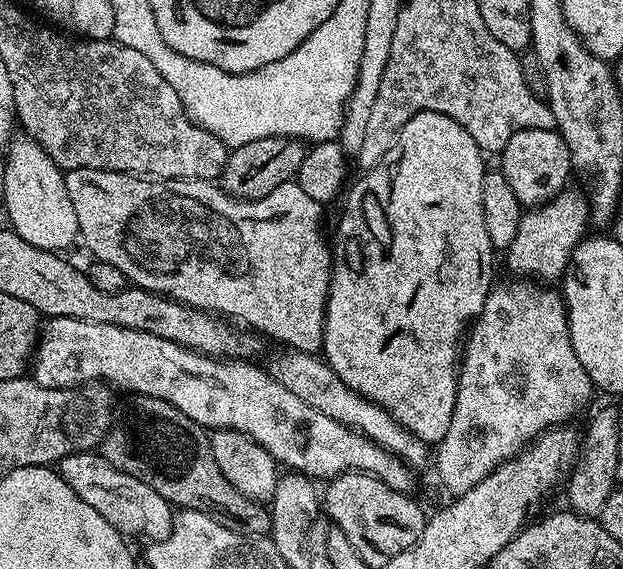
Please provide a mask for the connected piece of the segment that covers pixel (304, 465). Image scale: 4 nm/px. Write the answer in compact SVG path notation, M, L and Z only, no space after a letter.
M52 317L43 324L38 336L38 346L34 351L34 378L43 387L74 387L103 381L109 385L120 385L128 391L137 391L135 394L140 397L166 399L205 429L225 431L233 427L236 431L246 433L262 444L275 457L277 464L284 466L285 463L285 468L300 472L313 481L331 481L346 471L363 471L365 475L372 475L390 485L390 489L395 491L408 493L413 490L413 468L403 463L397 455L382 449L354 428L334 421L334 417L326 417L326 413L310 409L310 405L306 405L306 401L301 401L299 397L294 397L290 389L282 389L282 385L270 378L263 366L255 367L252 363L243 363L244 361L240 357L223 359L203 355L201 351L184 347L161 335L122 325Z

